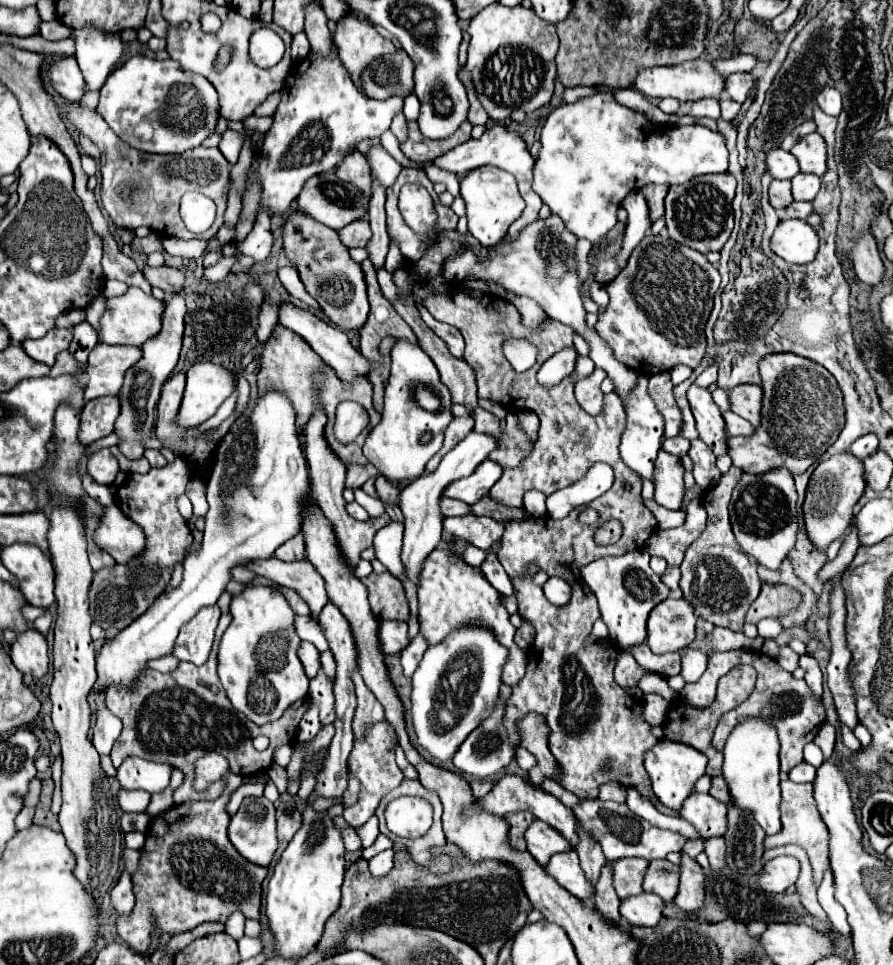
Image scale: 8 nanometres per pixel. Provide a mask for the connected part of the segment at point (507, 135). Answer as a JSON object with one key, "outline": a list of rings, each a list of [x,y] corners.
{"outline":[[[493,126],[489,130],[485,130],[485,134],[479,138],[479,140],[467,140],[463,142],[461,146],[455,146],[453,150],[449,150],[447,154],[439,156],[433,160],[433,166],[441,168],[441,170],[447,170],[447,172],[453,172],[457,176],[465,176],[467,172],[479,168],[479,166],[485,166],[485,164],[493,164],[505,172],[511,172],[515,178],[517,178],[517,184],[519,184],[519,192],[523,196],[523,200],[527,202],[521,218],[517,219],[508,229],[508,234],[511,237],[517,237],[519,232],[525,228],[525,226],[531,224],[537,216],[539,216],[539,210],[543,206],[539,194],[533,192],[531,184],[533,184],[533,158],[523,142],[523,138],[517,134],[517,132],[509,132],[505,126]]]}

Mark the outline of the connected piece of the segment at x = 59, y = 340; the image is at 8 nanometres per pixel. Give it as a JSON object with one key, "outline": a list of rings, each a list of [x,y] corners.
{"outline":[[[51,328],[43,338],[39,340],[25,340],[23,342],[23,350],[37,362],[43,362],[47,366],[51,366],[51,362],[55,362],[57,352],[67,350],[71,342],[71,330],[59,330],[59,328]]]}

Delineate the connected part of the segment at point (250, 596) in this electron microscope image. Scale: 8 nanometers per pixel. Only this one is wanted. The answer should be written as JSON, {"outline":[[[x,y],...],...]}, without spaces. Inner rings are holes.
{"outline":[[[247,584],[241,594],[235,594],[231,598],[231,616],[233,616],[233,620],[221,638],[219,654],[217,654],[219,680],[225,688],[231,704],[239,712],[243,712],[249,720],[263,726],[267,722],[281,718],[281,714],[293,702],[305,698],[309,692],[309,678],[305,676],[303,664],[299,662],[299,656],[297,656],[301,640],[295,632],[295,612],[291,610],[283,592],[279,592],[275,586]]]}

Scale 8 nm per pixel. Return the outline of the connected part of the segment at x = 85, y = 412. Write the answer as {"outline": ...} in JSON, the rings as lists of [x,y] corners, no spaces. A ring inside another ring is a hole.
{"outline":[[[101,396],[89,400],[81,410],[81,442],[85,446],[113,432],[115,418],[119,416],[119,402],[115,396]]]}

